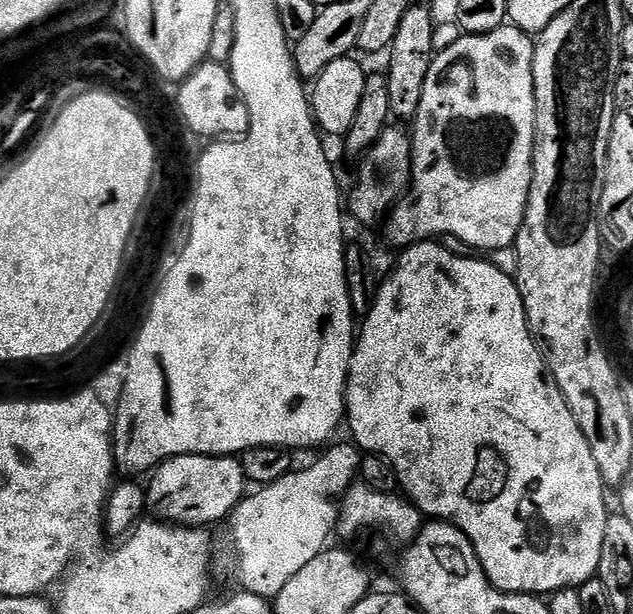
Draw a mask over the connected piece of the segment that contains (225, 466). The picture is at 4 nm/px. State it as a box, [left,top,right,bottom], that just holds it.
[146,453,245,527]

